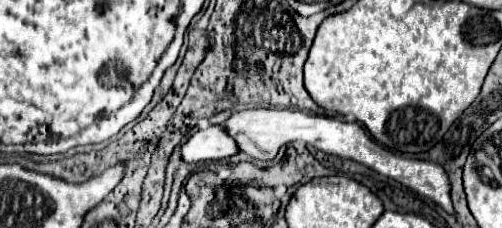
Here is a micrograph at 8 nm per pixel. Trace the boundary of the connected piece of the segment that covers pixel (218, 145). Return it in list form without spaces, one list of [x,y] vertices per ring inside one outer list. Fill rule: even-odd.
[[[221,124],[197,130],[181,148],[181,158],[185,162],[223,160],[235,154],[239,154],[239,146]]]

